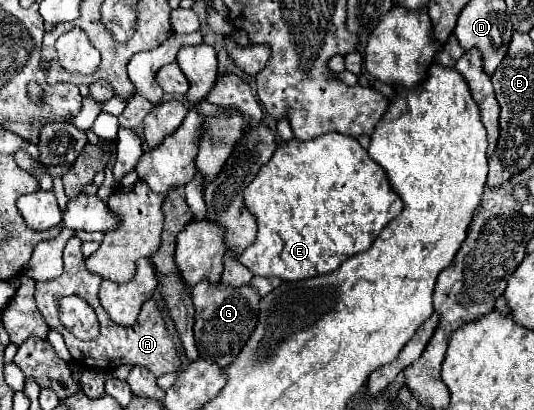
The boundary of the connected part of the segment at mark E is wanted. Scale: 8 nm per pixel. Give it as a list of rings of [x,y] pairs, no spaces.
[[[327,132],[315,140],[309,140],[309,142],[301,142],[297,138],[289,140],[289,142],[281,142],[275,150],[275,154],[271,156],[271,160],[259,170],[259,174],[255,176],[255,180],[245,188],[245,206],[247,210],[255,216],[257,220],[257,226],[259,226],[259,232],[257,232],[257,240],[239,256],[239,262],[249,268],[255,276],[277,276],[281,280],[305,280],[305,278],[313,278],[313,276],[319,276],[319,274],[329,274],[333,272],[337,266],[341,266],[341,262],[345,262],[347,258],[351,258],[353,254],[359,254],[359,252],[365,252],[373,240],[379,236],[379,232],[393,220],[401,214],[403,210],[403,204],[401,204],[401,198],[395,194],[395,190],[391,188],[389,180],[387,180],[387,174],[383,172],[383,168],[373,162],[367,154],[365,148],[361,148],[361,144],[351,138],[351,136],[343,136],[339,132]]]

